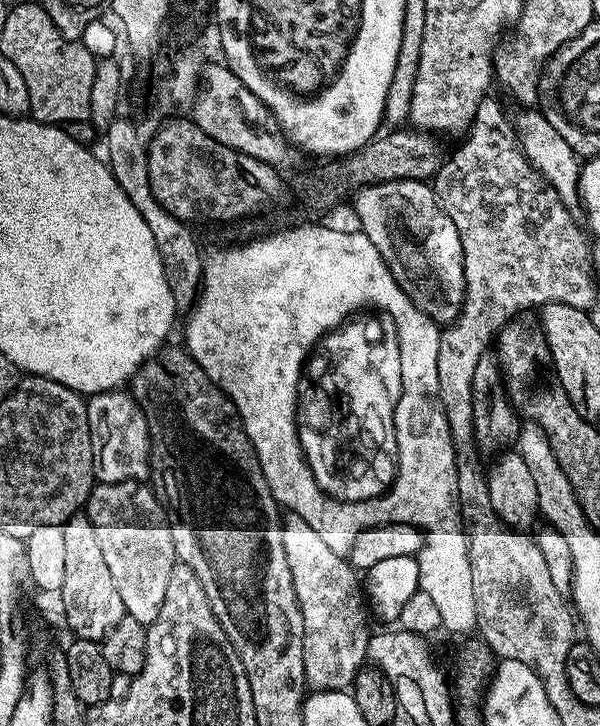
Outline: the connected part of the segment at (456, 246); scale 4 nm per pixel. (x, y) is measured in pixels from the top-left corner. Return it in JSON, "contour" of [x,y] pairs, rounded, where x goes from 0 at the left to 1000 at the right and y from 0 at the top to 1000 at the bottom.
{"contour":[[[703,248],[617,253],[592,266],[598,318],[623,333],[663,394],[728,449],[745,449],[773,420],[773,357],[763,311],[730,278],[727,260]]]}

